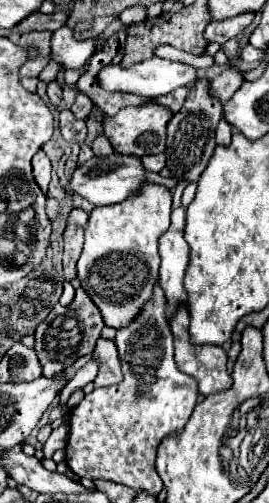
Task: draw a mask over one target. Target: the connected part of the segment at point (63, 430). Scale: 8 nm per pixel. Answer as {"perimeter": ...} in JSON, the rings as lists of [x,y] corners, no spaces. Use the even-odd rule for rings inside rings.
{"perimeter":[[[64,421],[60,427],[53,429],[47,441],[43,445],[45,459],[52,458],[55,450],[65,449],[67,445],[68,433],[69,426],[66,421]]]}

